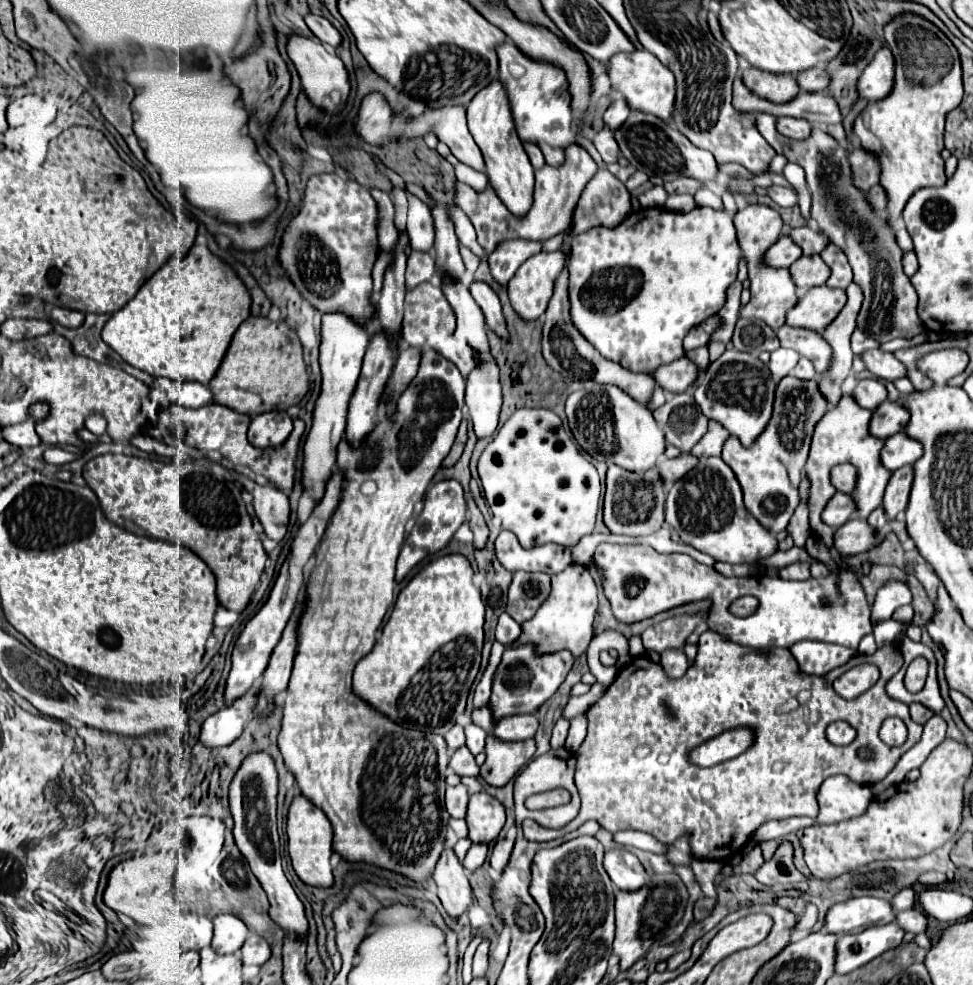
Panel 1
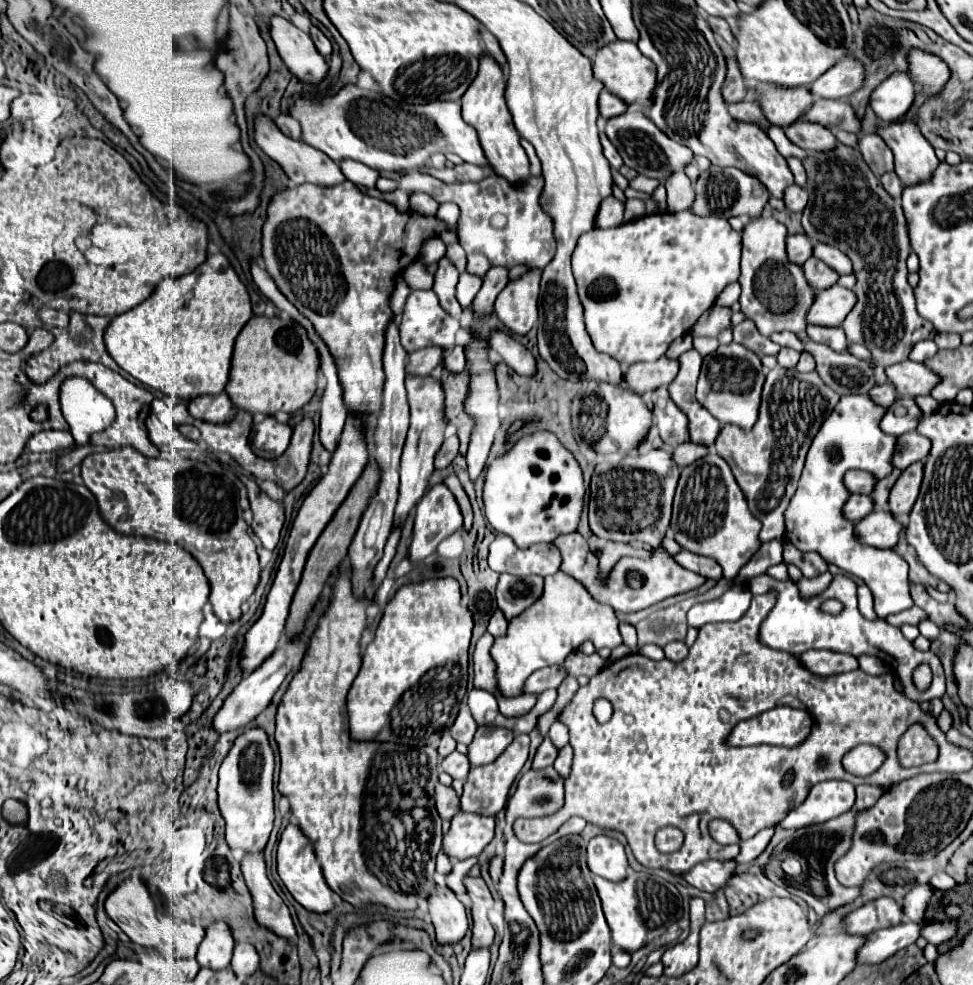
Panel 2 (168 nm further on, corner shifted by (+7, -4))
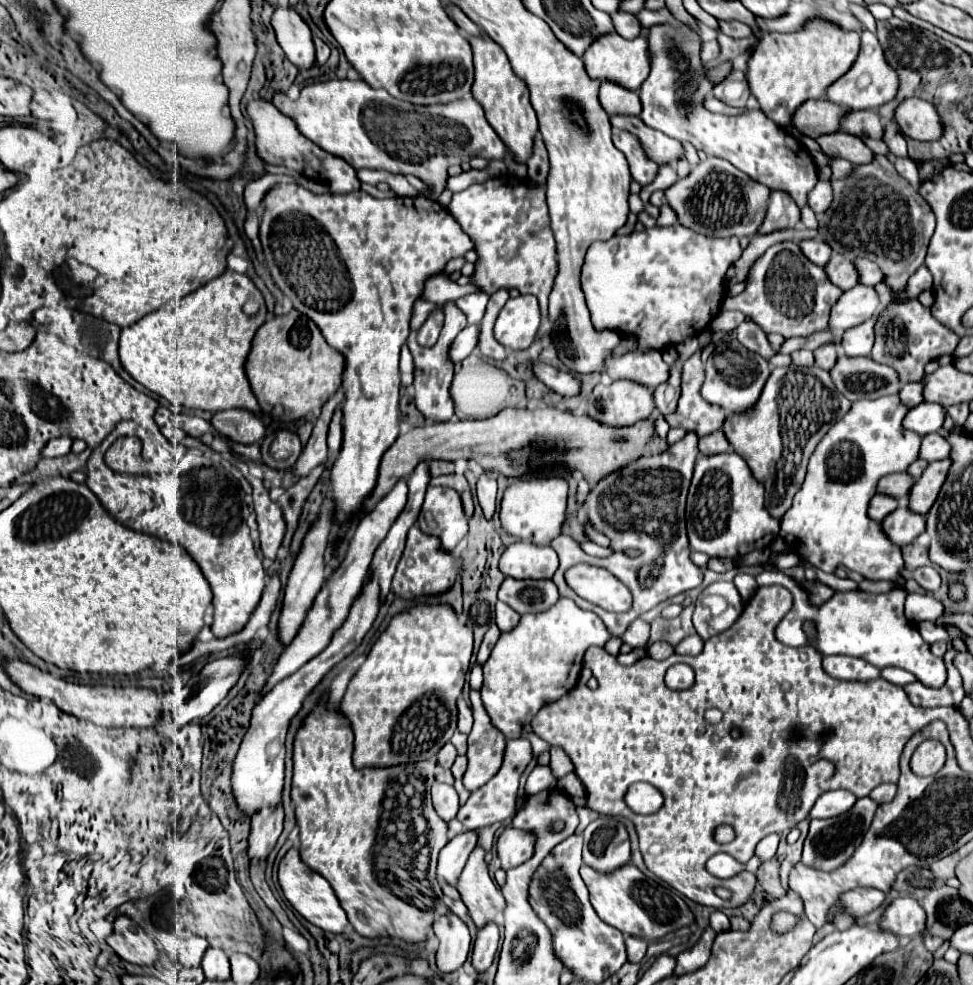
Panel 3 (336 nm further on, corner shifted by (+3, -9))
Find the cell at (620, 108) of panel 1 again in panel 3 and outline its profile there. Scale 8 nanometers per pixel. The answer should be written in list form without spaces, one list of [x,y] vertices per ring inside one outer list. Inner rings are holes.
[[[604,80],[600,86],[600,104],[608,112],[608,116],[612,114],[638,116],[642,110],[636,90],[626,90],[610,80]]]

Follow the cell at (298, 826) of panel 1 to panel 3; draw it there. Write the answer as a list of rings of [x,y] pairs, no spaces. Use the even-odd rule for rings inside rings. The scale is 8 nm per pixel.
[[[290,850],[280,866],[278,866],[278,882],[282,886],[284,896],[288,898],[288,902],[314,926],[318,926],[320,930],[328,932],[328,934],[342,934],[348,928],[348,918],[344,908],[340,906],[332,886],[314,870],[310,870],[302,860],[300,854],[296,850]]]

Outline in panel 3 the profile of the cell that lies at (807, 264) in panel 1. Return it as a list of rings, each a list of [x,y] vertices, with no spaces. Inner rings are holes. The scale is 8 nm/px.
[[[842,254],[832,256],[832,260],[826,264],[826,274],[832,280],[832,284],[840,286],[842,290],[850,290],[858,284],[858,270],[854,262]]]

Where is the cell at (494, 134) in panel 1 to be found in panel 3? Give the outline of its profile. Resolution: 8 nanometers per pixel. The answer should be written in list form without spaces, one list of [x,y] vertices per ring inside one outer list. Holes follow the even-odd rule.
[[[482,32],[480,36],[466,36],[466,38],[474,50],[474,68],[476,68],[476,80],[472,86],[472,94],[484,106],[486,120],[504,140],[508,150],[514,154],[516,162],[526,162],[532,154],[532,142],[538,132],[538,120],[536,120],[536,112],[532,110],[532,104],[528,98],[528,88],[510,70],[510,62],[504,50],[486,32]]]

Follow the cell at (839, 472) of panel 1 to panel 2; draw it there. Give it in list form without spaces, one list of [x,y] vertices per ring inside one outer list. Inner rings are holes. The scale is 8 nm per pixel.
[[[848,471],[844,475],[844,485],[850,493],[862,493],[862,495],[870,495],[876,479],[868,473],[868,471]]]

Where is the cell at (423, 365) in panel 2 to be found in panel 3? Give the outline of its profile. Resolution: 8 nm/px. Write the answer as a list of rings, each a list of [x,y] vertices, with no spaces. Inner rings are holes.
[[[466,326],[458,338],[454,340],[452,348],[450,348],[450,358],[452,362],[460,362],[464,360],[476,346],[478,346],[478,336],[480,336],[480,326]]]

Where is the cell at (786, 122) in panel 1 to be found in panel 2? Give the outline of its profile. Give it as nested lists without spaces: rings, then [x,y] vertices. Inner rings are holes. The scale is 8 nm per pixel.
[[[808,121],[792,123],[792,125],[784,127],[784,133],[794,145],[798,145],[806,151],[830,151],[836,145],[834,135],[826,127],[808,123]]]

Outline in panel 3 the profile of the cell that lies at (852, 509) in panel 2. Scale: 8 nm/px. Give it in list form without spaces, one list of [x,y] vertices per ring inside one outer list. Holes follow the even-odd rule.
[[[876,494],[870,502],[870,508],[868,508],[868,516],[874,518],[874,520],[884,520],[892,510],[896,510],[898,502],[896,498],[892,496],[884,496],[884,494]]]

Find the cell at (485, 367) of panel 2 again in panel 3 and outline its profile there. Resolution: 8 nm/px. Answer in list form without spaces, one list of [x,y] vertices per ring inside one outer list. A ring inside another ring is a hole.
[[[482,474],[478,484],[476,484],[476,494],[478,494],[484,516],[492,522],[492,516],[494,516],[494,510],[496,510],[496,482],[488,480],[486,474]]]

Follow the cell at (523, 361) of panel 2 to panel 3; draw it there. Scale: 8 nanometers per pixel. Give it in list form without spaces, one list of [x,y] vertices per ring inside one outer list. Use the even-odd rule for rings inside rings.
[[[536,362],[532,366],[536,378],[540,378],[550,390],[554,390],[556,394],[560,396],[578,396],[580,390],[582,390],[582,382],[578,378],[578,374],[572,374],[572,372],[560,372],[548,364],[542,364],[542,362]]]

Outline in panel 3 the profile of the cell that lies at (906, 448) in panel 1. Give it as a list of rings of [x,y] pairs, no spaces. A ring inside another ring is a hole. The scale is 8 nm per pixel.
[[[938,432],[924,436],[922,448],[920,448],[920,458],[934,462],[934,460],[948,458],[948,454],[950,454],[950,446],[948,446],[948,440],[944,436],[940,436]]]

